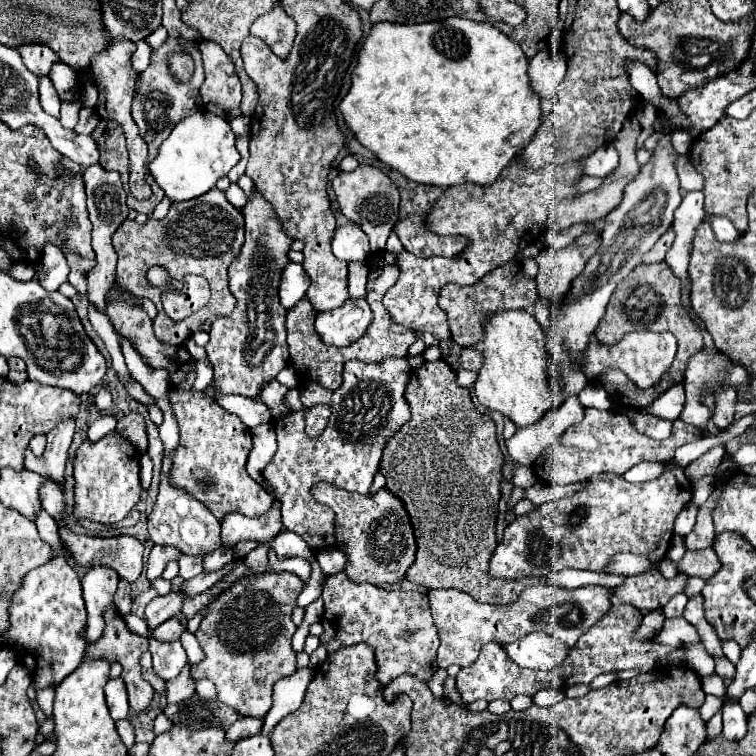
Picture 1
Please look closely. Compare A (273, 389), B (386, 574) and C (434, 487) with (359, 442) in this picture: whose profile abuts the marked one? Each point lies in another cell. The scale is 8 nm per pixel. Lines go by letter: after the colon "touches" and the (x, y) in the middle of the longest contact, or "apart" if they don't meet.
A: touches (281, 416)
B: touches (327, 505)
C: touches (402, 424)

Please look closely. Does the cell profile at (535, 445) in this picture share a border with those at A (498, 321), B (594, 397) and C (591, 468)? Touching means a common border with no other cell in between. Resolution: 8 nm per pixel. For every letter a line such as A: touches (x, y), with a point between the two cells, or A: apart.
A: touches (542, 416)
B: touches (579, 403)
C: touches (558, 438)

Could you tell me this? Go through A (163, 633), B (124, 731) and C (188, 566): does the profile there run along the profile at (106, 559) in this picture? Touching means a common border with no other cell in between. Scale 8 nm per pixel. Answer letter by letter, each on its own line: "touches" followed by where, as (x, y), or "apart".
A: apart
B: apart
C: apart

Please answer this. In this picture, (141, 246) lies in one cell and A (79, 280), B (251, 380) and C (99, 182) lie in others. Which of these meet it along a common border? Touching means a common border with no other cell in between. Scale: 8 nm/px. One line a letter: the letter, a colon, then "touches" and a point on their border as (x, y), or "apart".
A: apart
B: touches (228, 276)
C: touches (115, 251)

